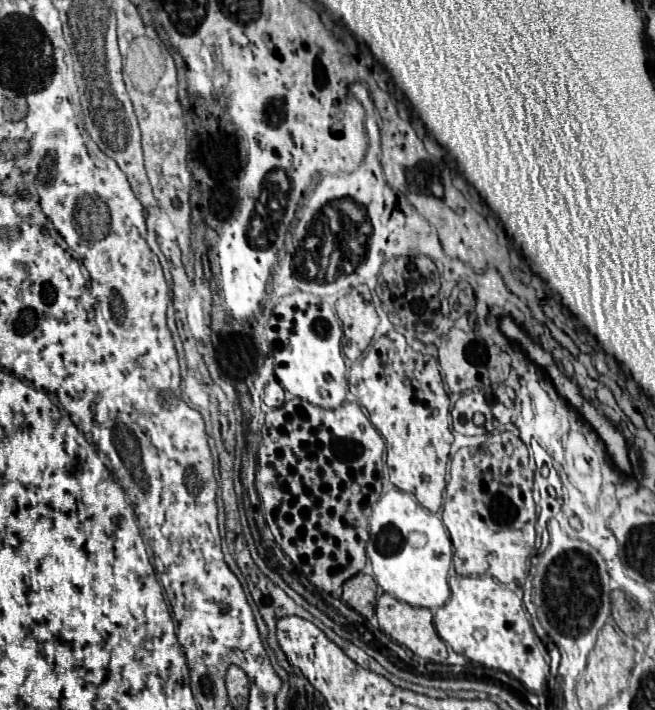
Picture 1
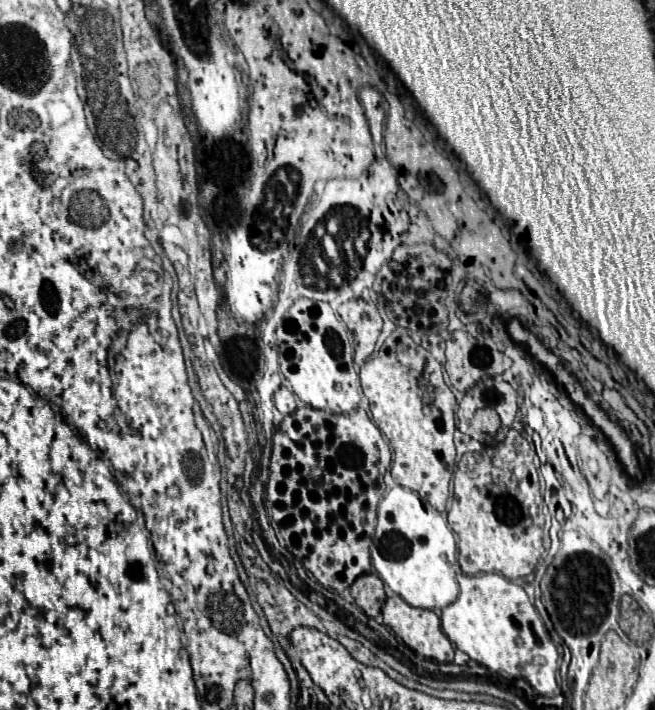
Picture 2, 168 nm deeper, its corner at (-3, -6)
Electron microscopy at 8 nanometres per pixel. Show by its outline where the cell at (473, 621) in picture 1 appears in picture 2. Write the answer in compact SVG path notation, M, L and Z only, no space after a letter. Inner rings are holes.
M459 574L459 596L443 610L433 610L443 626L443 632L455 648L493 672L507 672L515 678L525 678L537 694L559 694L557 684L557 644L551 640L537 608L525 590L503 574Z

